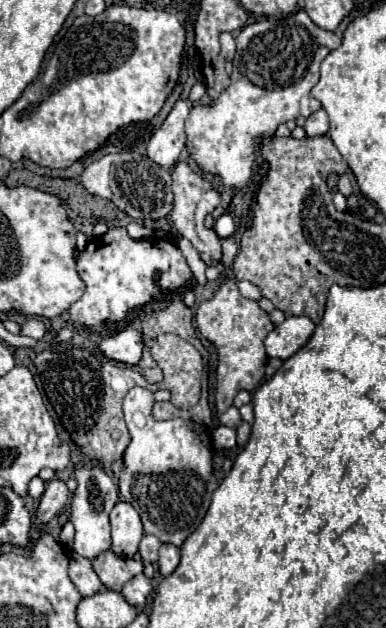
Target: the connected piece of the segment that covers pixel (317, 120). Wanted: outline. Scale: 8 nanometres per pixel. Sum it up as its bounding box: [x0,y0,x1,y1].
[304,108,328,136]

